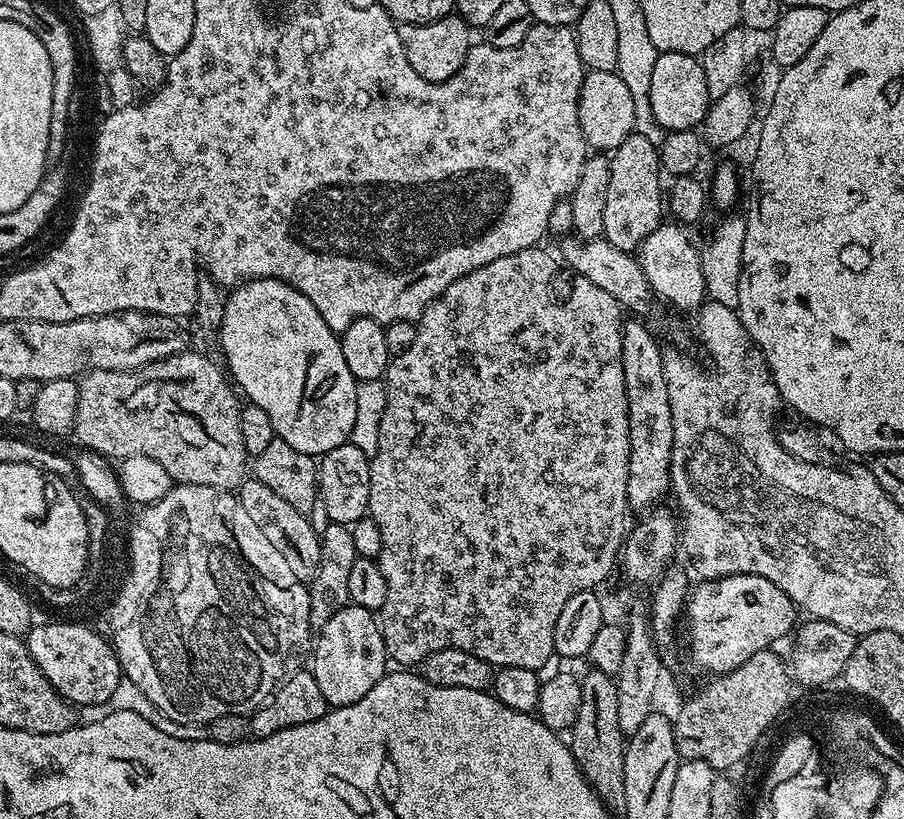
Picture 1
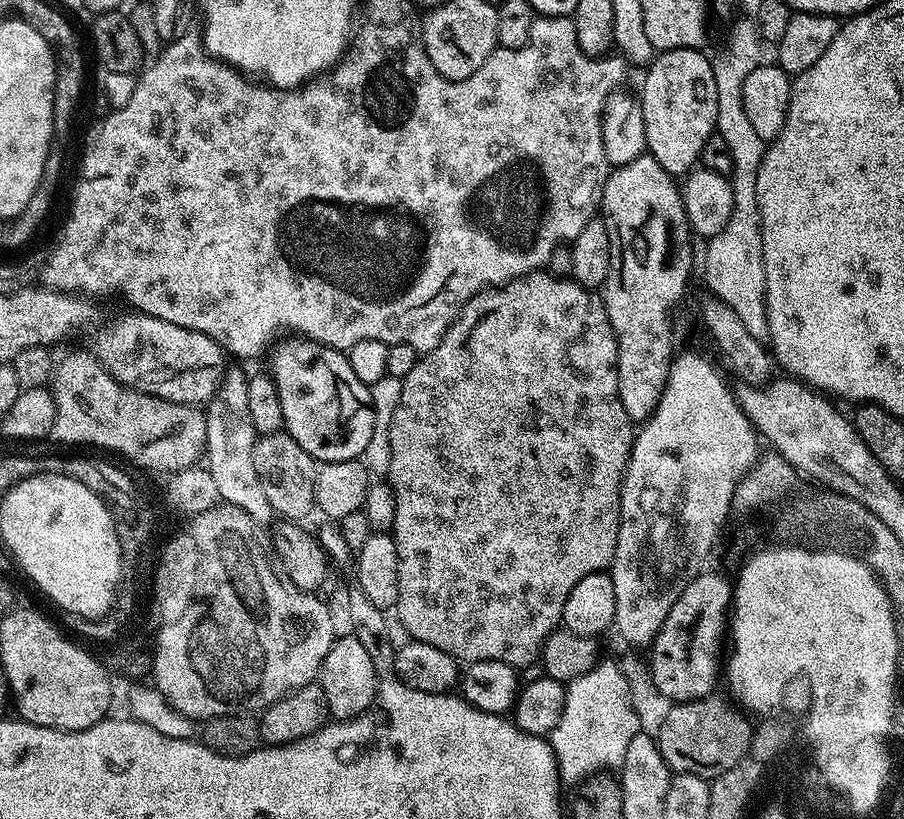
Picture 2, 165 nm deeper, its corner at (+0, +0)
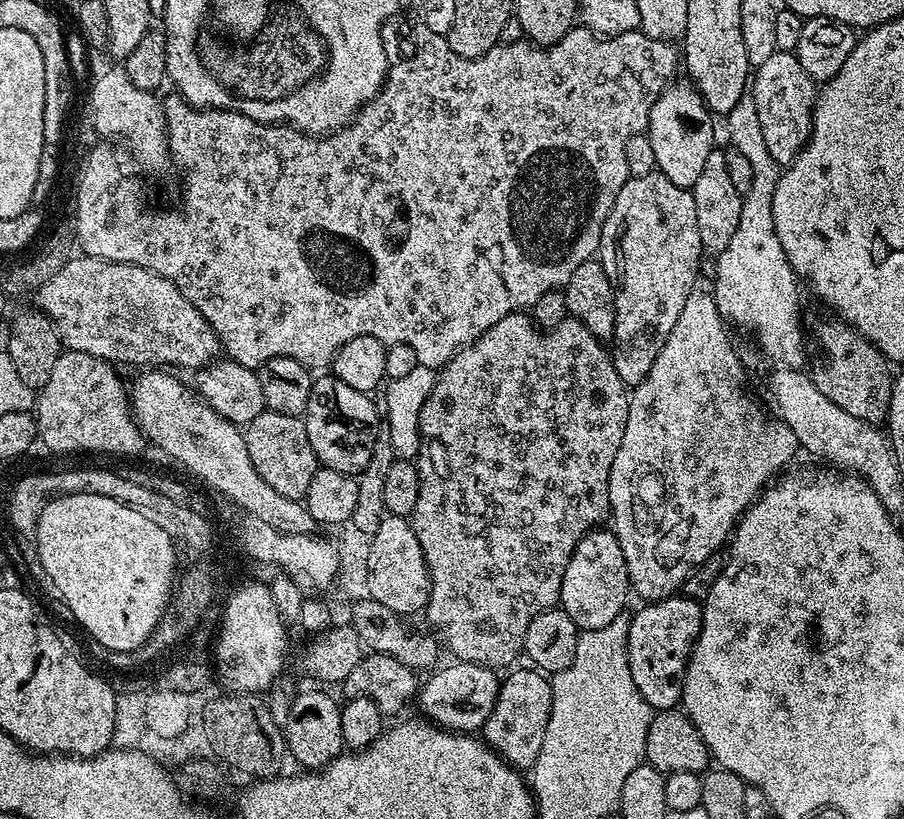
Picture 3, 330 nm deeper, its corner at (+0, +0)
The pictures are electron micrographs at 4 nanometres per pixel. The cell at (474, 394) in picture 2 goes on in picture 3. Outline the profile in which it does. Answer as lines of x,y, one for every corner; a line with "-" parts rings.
523,311
511,312
502,318
502,322
494,322
486,334
467,344
451,362
439,369
434,390
430,398
426,398
420,415
420,449
414,461
420,485
418,502
412,511
410,523
414,534
418,534
418,546
422,546
432,579
426,617
436,627
435,635
442,641
443,647
448,647
457,661
481,664
493,670
515,665
519,661
516,659
521,659
530,622
534,622
534,618
547,608
559,605
562,578
578,542
588,532
599,529
603,520
605,523
609,519
612,510
608,493
610,466
614,466
618,446
622,446
629,395
622,378
618,378
618,370
614,370
612,353
605,341
590,334
580,320
567,318
556,328
543,331
537,327
531,315

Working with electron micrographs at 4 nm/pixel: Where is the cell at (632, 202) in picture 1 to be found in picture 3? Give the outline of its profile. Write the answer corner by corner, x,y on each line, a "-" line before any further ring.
659,170
641,176
629,176
622,190
618,190
618,198
614,198
614,206
602,226
598,253
600,265
614,286
616,321
610,341
614,370
618,370
618,378
622,378
629,389
639,386
642,378
650,374
654,358
658,358
662,346
666,346
666,338
670,338
670,330
674,330
678,314
682,314
682,305
697,287
700,255
702,238
698,238
698,217
691,191
674,186
674,182
670,182
670,178
663,176

